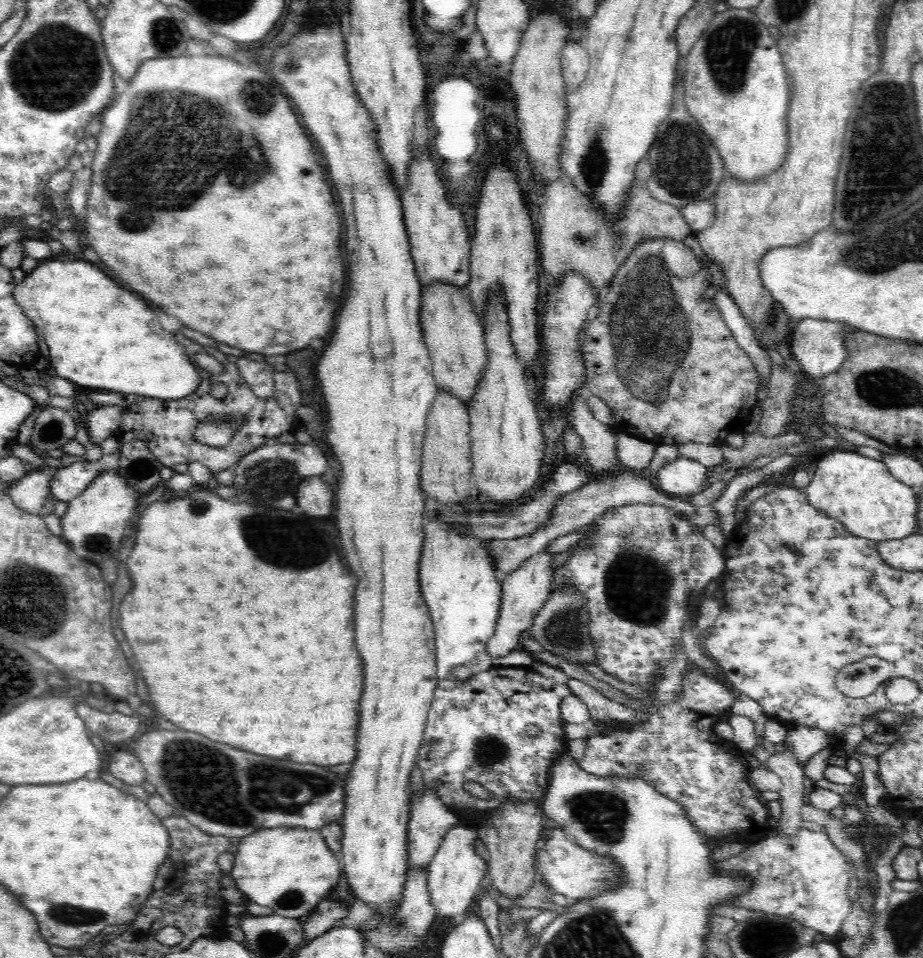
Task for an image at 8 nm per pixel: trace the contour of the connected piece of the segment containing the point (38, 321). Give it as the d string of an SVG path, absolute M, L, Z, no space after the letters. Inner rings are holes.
M52 260L48 264L42 264L36 270L32 270L22 282L16 283L13 295L20 308L24 310L24 314L34 322L36 332L42 334L44 342L48 344L52 364L56 366L56 372L58 372L57 376L71 381L79 390L176 400L192 395L202 382L202 378L196 371L197 367L194 367L189 358L186 358L182 346L174 340L172 334L164 332L162 326L158 326L154 312L136 294L116 286L116 282L104 276L100 268L88 262ZM100 280L108 280L108 288L100 290Z

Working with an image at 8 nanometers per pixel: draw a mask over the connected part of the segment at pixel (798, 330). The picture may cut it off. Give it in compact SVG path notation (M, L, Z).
M806 317L796 320L788 340L791 356L798 361L801 372L807 375L809 380L818 380L827 374L830 375L840 369L847 360L845 337L852 332L852 329L840 321L807 319Z

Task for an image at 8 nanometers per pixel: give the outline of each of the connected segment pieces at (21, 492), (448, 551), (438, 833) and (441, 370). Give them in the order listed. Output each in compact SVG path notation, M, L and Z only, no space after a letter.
M58 468L36 469L36 472L29 472L20 480L10 484L10 491L7 493L13 503L28 514L46 517L42 514L42 506L51 496L50 482Z
M429 518L426 519L426 522L423 525L425 532L425 539L423 542L423 549L421 552L420 562L419 562L419 585L421 593L423 594L423 599L425 605L428 607L430 617L432 617L432 624L434 625L434 640L435 640L435 653L436 653L436 668L437 668L437 677L442 680L450 681L465 681L469 678L472 678L474 675L477 675L479 672L487 671L491 669L494 665L494 657L490 656L488 653L488 640L492 634L494 634L496 623L499 619L499 610L502 602L502 591L500 580L502 576L498 575L494 568L493 560L491 556L485 550L485 542L489 540L479 540L479 538L473 538L461 530L457 530L457 526L449 526L447 522L439 520L439 518Z
M425 788L421 797L410 796L408 824L409 868L429 866L446 833L460 821L454 811L440 802L433 788Z
M432 282L422 288L420 324L433 365L433 377L438 392L454 395L466 406L473 402L476 386L487 368L485 330L475 313L467 287Z

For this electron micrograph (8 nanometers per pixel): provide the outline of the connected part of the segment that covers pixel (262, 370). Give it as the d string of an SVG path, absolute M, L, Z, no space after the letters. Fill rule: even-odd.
M242 357L236 364L244 382L252 388L253 394L256 394L256 397L266 400L266 398L274 396L276 390L273 366L264 362L246 360L246 358Z

